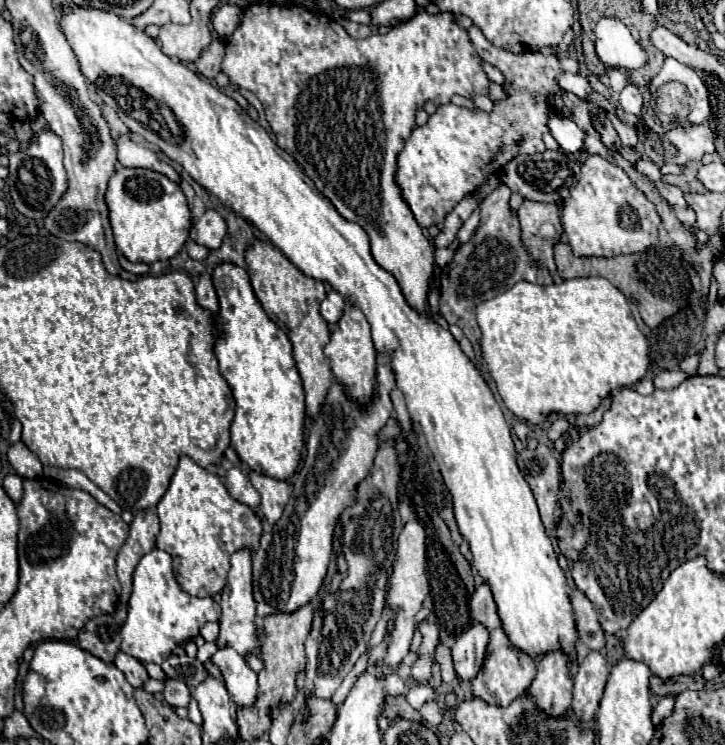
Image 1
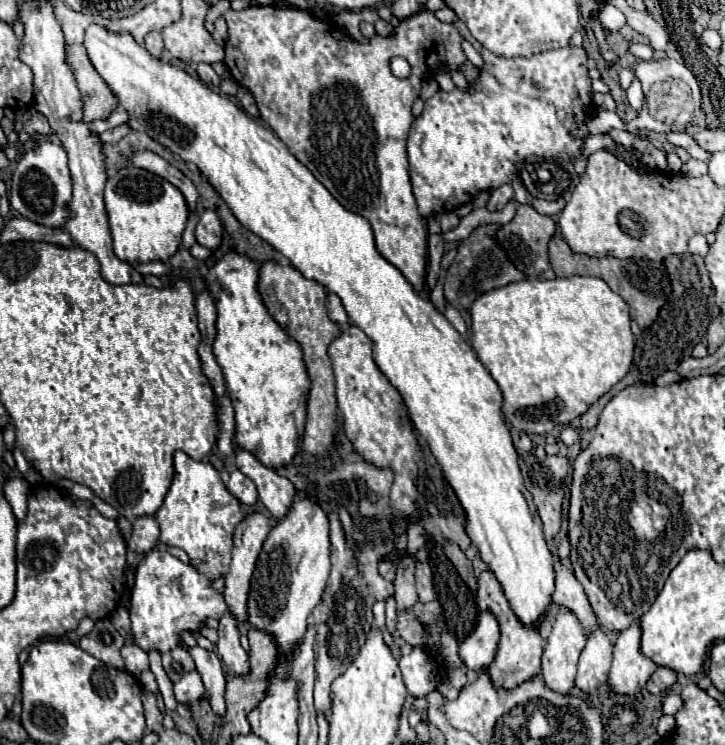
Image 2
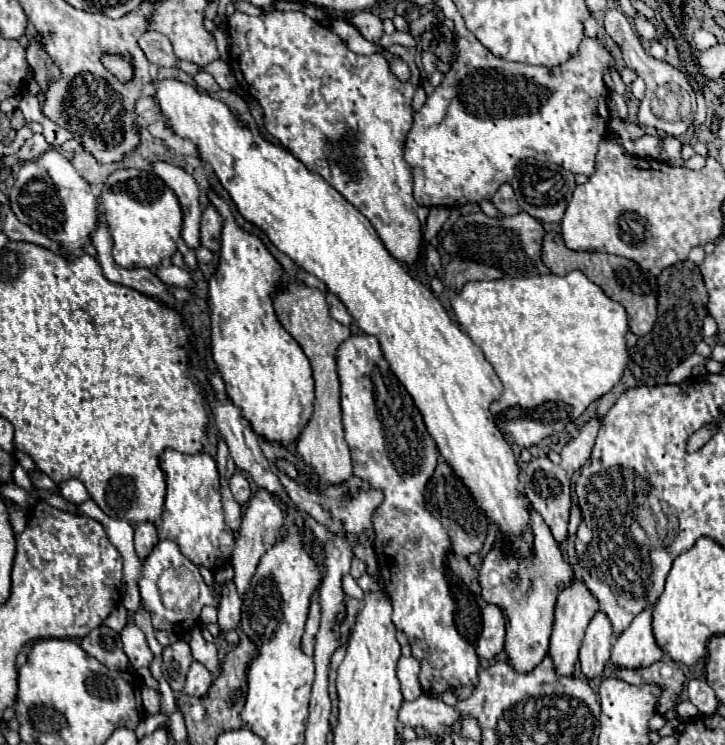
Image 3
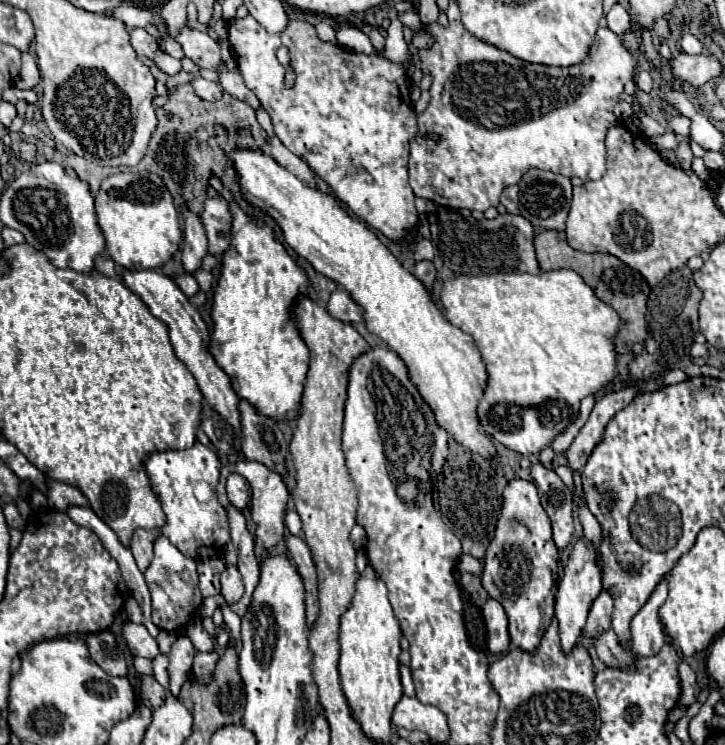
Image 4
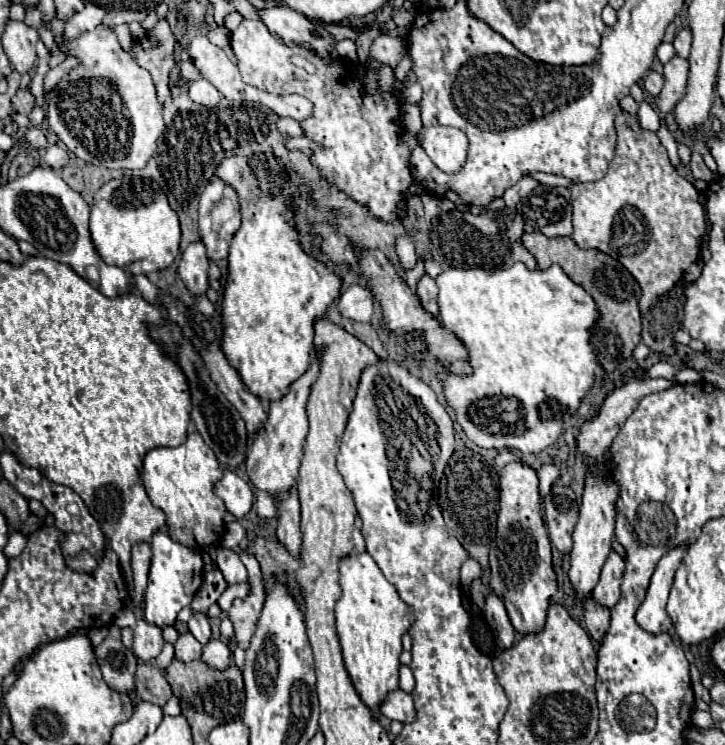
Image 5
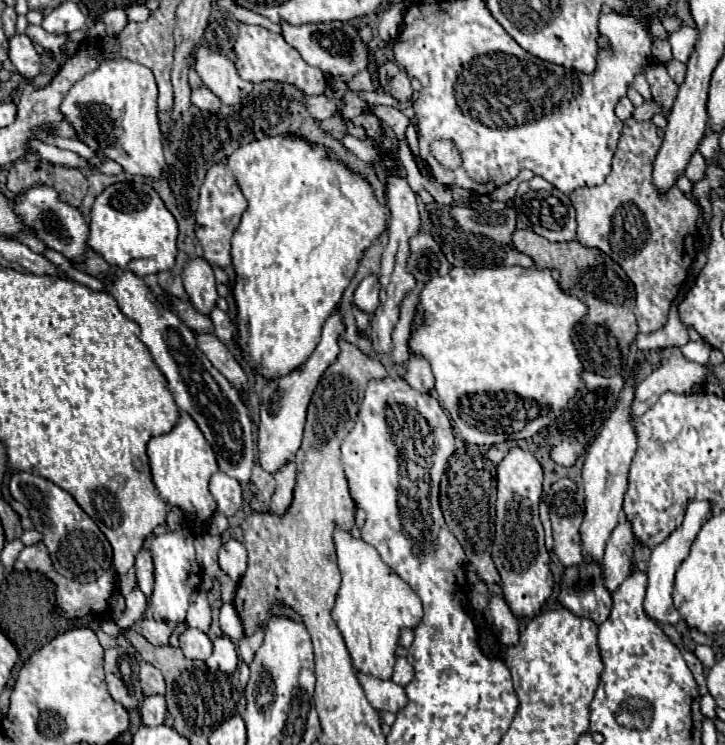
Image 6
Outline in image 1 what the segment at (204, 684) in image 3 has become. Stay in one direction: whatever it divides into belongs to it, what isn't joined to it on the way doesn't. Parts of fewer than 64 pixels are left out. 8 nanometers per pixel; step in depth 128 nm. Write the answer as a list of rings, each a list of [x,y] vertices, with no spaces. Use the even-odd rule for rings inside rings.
[[[168,680],[162,694],[164,694],[166,702],[170,706],[174,706],[174,708],[180,708],[180,706],[186,708],[190,704],[190,700],[192,700],[190,688],[184,682],[180,682],[180,680]]]

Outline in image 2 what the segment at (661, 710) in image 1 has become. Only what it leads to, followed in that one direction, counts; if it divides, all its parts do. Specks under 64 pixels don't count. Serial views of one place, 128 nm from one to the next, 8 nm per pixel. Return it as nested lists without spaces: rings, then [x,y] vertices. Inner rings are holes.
[[[668,694],[662,706],[664,714],[676,714],[680,708],[682,708],[682,698],[678,694]]]

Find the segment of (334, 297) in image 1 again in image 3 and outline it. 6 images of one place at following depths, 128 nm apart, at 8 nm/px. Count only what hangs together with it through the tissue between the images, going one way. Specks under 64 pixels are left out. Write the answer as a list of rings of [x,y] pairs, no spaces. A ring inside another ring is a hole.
[[[328,292],[328,294],[326,294],[326,300],[328,300],[328,304],[330,304],[330,316],[332,316],[334,320],[338,320],[338,322],[344,324],[344,326],[350,326],[350,324],[354,322],[354,318],[352,318],[350,312],[346,310],[346,306],[338,300],[338,296],[334,296],[332,292]]]

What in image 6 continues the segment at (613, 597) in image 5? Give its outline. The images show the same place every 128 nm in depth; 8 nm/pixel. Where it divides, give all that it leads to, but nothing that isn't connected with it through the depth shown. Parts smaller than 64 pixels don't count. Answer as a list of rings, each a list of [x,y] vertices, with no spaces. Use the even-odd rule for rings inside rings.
[[[626,518],[618,522],[614,528],[604,554],[604,584],[608,584],[608,590],[614,592],[630,574],[632,564],[632,552],[636,548],[636,538],[632,532],[632,526]]]

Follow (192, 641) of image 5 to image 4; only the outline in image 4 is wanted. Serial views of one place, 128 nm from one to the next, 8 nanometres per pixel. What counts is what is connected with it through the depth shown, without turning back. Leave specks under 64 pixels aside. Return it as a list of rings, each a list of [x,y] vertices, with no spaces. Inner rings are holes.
[[[180,636],[172,644],[172,650],[170,650],[170,668],[168,668],[168,672],[170,672],[170,694],[172,696],[180,694],[180,688],[182,688],[186,676],[192,670],[194,656],[196,656],[196,648],[190,642],[188,636]]]

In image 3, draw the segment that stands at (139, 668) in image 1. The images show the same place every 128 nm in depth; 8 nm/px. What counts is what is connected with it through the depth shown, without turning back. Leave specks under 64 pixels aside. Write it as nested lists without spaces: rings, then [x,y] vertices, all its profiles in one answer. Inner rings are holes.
[[[128,624],[124,626],[124,630],[120,632],[122,636],[122,644],[124,644],[124,652],[126,656],[130,658],[132,666],[138,670],[142,666],[148,666],[154,658],[152,650],[148,648],[148,642],[146,642],[146,636],[140,628],[136,628],[136,624]]]

